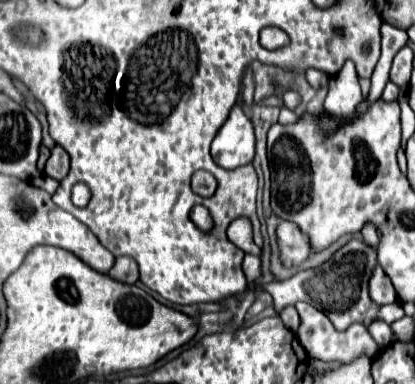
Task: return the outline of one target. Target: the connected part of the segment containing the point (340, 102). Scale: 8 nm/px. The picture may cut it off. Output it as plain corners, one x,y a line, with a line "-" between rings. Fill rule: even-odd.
347,60
343,70
329,80
329,94
325,100
325,110
335,112
337,116
351,116
355,106
363,102
363,94
357,82
357,72
353,61

